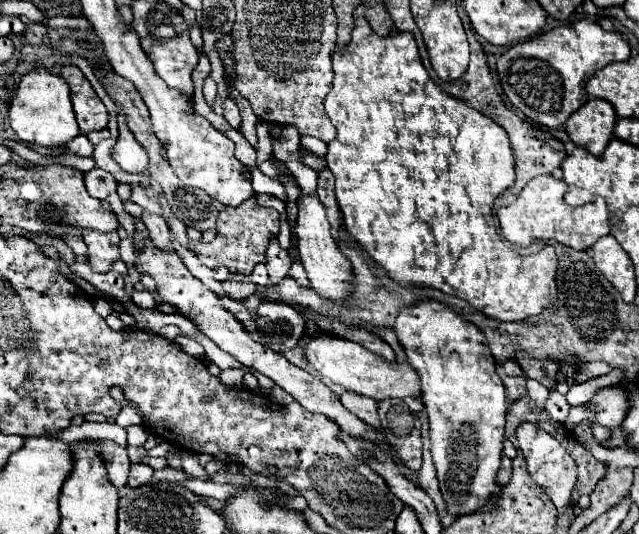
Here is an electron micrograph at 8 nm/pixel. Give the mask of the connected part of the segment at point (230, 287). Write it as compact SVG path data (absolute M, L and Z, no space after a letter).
M231 276L231 280L225 282L225 290L233 300L243 300L255 290L255 284L249 280L249 276Z

